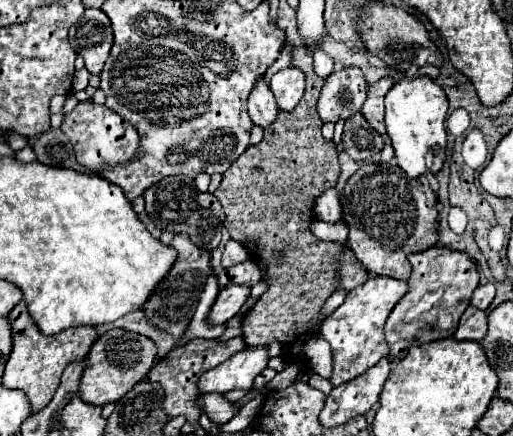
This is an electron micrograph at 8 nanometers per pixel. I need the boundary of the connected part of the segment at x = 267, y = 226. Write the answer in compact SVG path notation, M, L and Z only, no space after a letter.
M295 47L293 51L293 65L305 71L307 75L307 89L303 99L297 103L293 111L279 111L273 125L265 129L265 137L257 145L249 145L247 151L223 173L223 179L215 191L217 199L223 205L225 211L225 229L229 231L231 239L239 241L247 251L249 257L259 265L263 277L261 281L267 283L265 293L257 299L253 309L247 311L243 317L243 341L247 345L253 343L269 343L279 341L281 343L281 357L289 365L297 365L299 371L309 369L309 361L303 353L305 343L313 335L313 331L319 331L321 327L321 309L325 301L331 297L331 293L339 287L339 261L341 253L347 247L345 243L337 241L321 241L311 233L311 223L315 221L315 201L317 197L337 185L339 179L339 161L337 161L337 149L333 141L323 139L321 125L323 121L317 115L317 97L325 83L315 71L313 71L313 59L305 51L305 47Z

